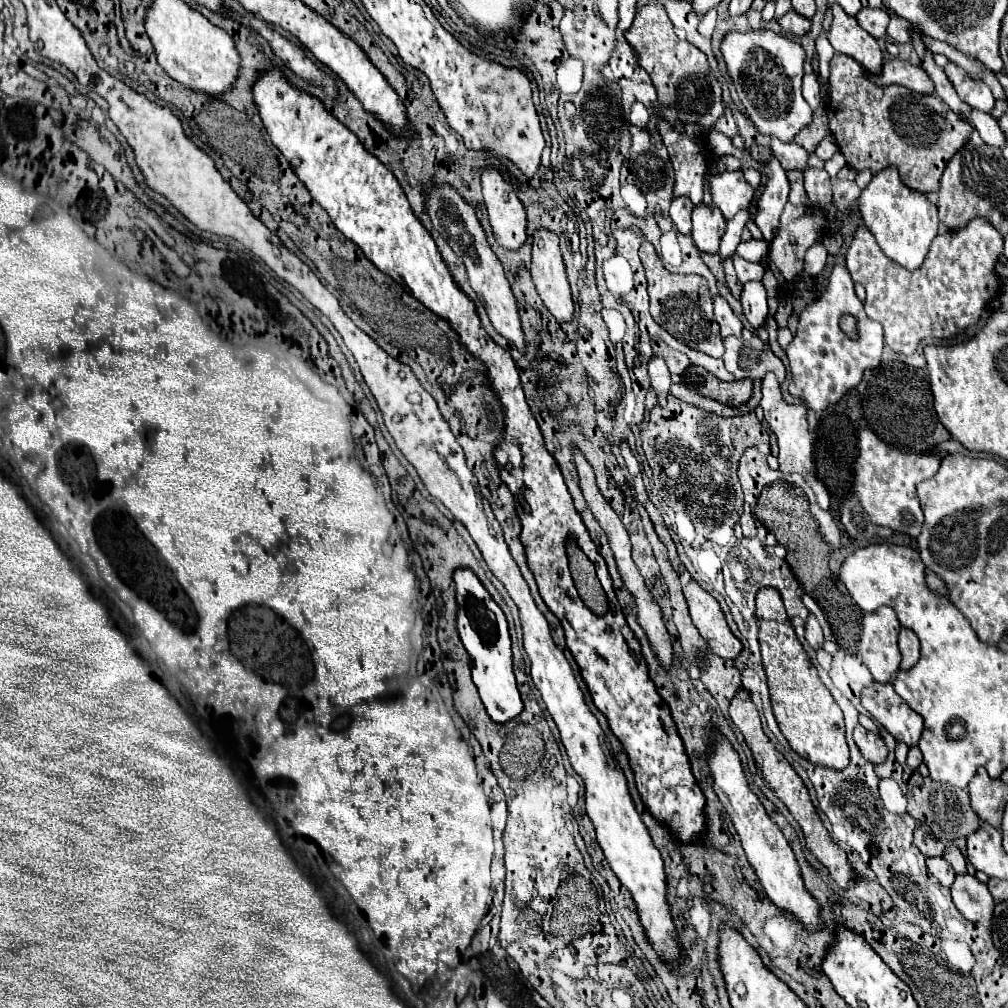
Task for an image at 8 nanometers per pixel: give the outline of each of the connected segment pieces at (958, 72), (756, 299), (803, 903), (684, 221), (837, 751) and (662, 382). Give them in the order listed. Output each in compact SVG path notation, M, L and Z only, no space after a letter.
M947 63L945 67L945 73L949 77L949 81L953 83L953 89L957 91L957 95L971 107L983 111L983 113L989 113L995 105L995 97L991 95L991 89L981 83L981 81L973 81L969 77L969 73L965 69L961 69L959 65L955 63Z
M751 281L743 285L741 293L741 305L743 305L743 315L747 321L753 325L755 331L759 331L765 325L767 319L767 299L765 299L765 287L759 281Z
M713 733L713 739L715 739L715 747L713 747L713 755L709 759L711 775L715 781L713 789L719 797L719 801L723 803L727 815L731 817L731 821L739 833L743 851L749 859L755 875L759 877L767 897L771 899L771 903L775 907L779 907L781 911L785 911L785 913L793 915L797 921L801 921L807 931L821 931L825 927L825 923L821 921L821 915L819 915L819 903L807 889L803 889L801 869L795 861L795 855L793 855L787 839L783 837L779 827L771 821L765 807L761 805L759 797L749 789L743 767L739 763L739 755L731 747L731 743L719 733Z
M687 197L673 199L671 209L669 209L669 215L671 215L675 227L683 235L691 235L691 211L693 211L693 203Z
M759 589L755 617L759 619L759 645L763 657L763 669L767 675L773 715L781 733L789 745L813 765L831 769L845 769L849 765L849 749L845 743L843 713L833 701L829 689L821 683L817 669L811 665L805 649L801 647L791 621L785 613L783 601L777 589Z
M653 357L649 361L649 377L651 377L651 385L659 397L659 403L665 403L665 399L669 395L669 385L671 385L671 373L661 357Z

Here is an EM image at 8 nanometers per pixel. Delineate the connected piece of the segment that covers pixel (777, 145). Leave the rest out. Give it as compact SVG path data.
M773 139L771 141L771 151L775 153L775 157L779 159L781 167L785 171L791 171L791 169L805 169L807 167L807 159L809 159L809 153L799 147L797 143L783 143L779 139Z

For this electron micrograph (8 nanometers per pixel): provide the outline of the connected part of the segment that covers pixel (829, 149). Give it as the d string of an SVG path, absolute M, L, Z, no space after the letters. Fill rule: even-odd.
M827 135L827 137L819 143L819 147L817 147L815 155L817 155L819 159L827 161L827 159L831 159L831 157L833 157L833 153L835 153L835 151L837 151L837 145L835 145L833 137L831 137L831 135Z

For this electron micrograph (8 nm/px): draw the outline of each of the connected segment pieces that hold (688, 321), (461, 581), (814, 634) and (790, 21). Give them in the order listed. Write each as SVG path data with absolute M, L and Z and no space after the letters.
M647 241L641 245L639 255L647 271L653 319L677 341L685 343L691 349L703 351L709 357L719 359L723 355L723 341L719 335L719 325L713 319L713 299L709 295L707 281L699 275L677 275L667 271L655 253L655 247Z
M463 567L455 569L453 581L455 581L455 601L457 601L457 633L467 653L471 655L473 683L479 691L479 697L489 717L497 723L505 723L517 717L523 709L521 695L513 675L511 639L509 639L505 615L471 569L463 569Z
M809 615L807 625L805 625L805 639L807 639L807 643L809 643L813 649L821 649L821 647L823 647L821 637L823 637L823 631L821 631L819 621L817 621L813 615Z
M789 11L779 19L779 25L783 27L783 33L793 33L793 35L805 35L811 29L811 19L799 17L799 13Z

